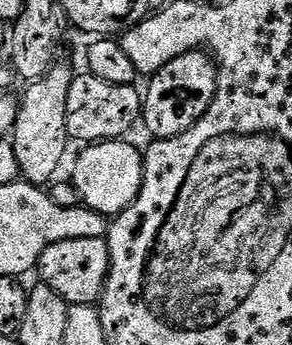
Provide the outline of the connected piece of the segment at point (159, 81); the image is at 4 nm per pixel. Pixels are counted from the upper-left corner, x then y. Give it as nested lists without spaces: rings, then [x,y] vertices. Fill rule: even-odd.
[[[196,51],[186,53],[161,67],[151,78],[151,81],[143,93],[143,112],[141,114],[142,124],[147,124],[147,129],[152,134],[152,138],[164,141],[170,137],[181,135],[189,131],[216,104],[219,91],[219,66],[215,64],[210,53],[206,51]]]

